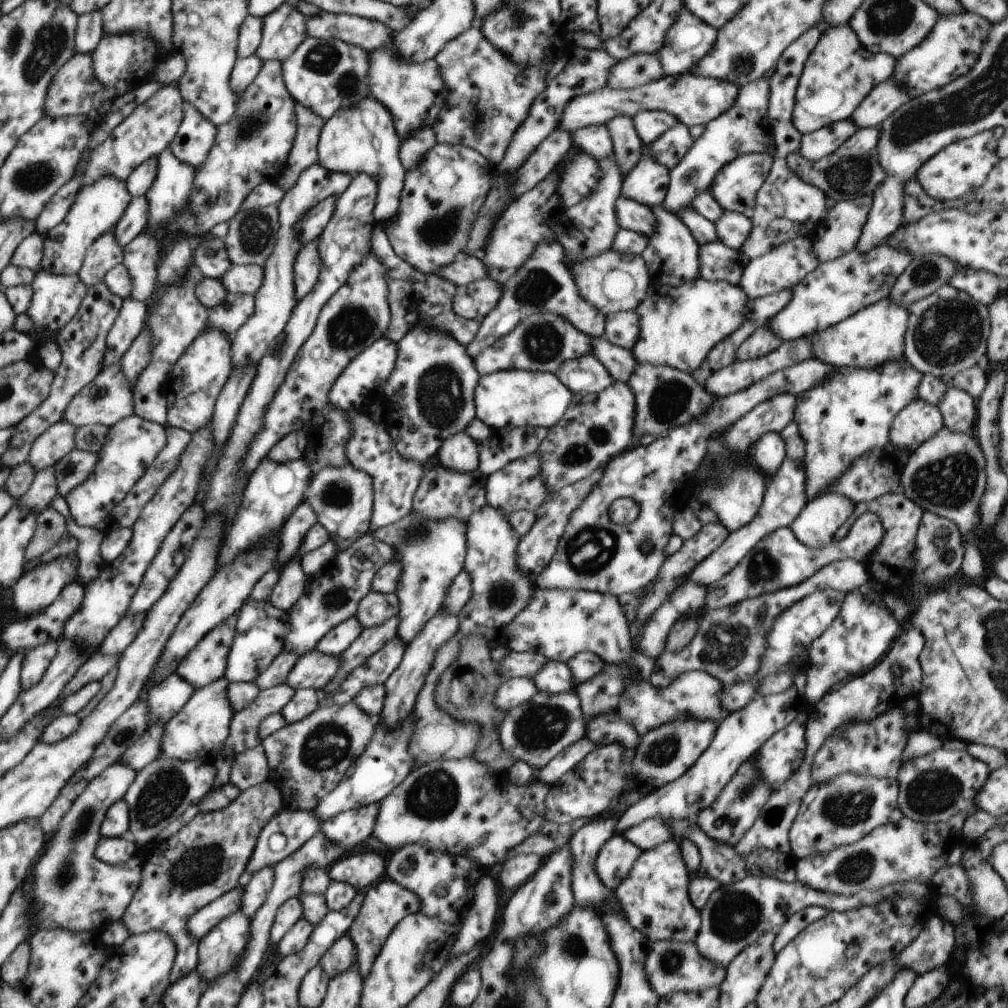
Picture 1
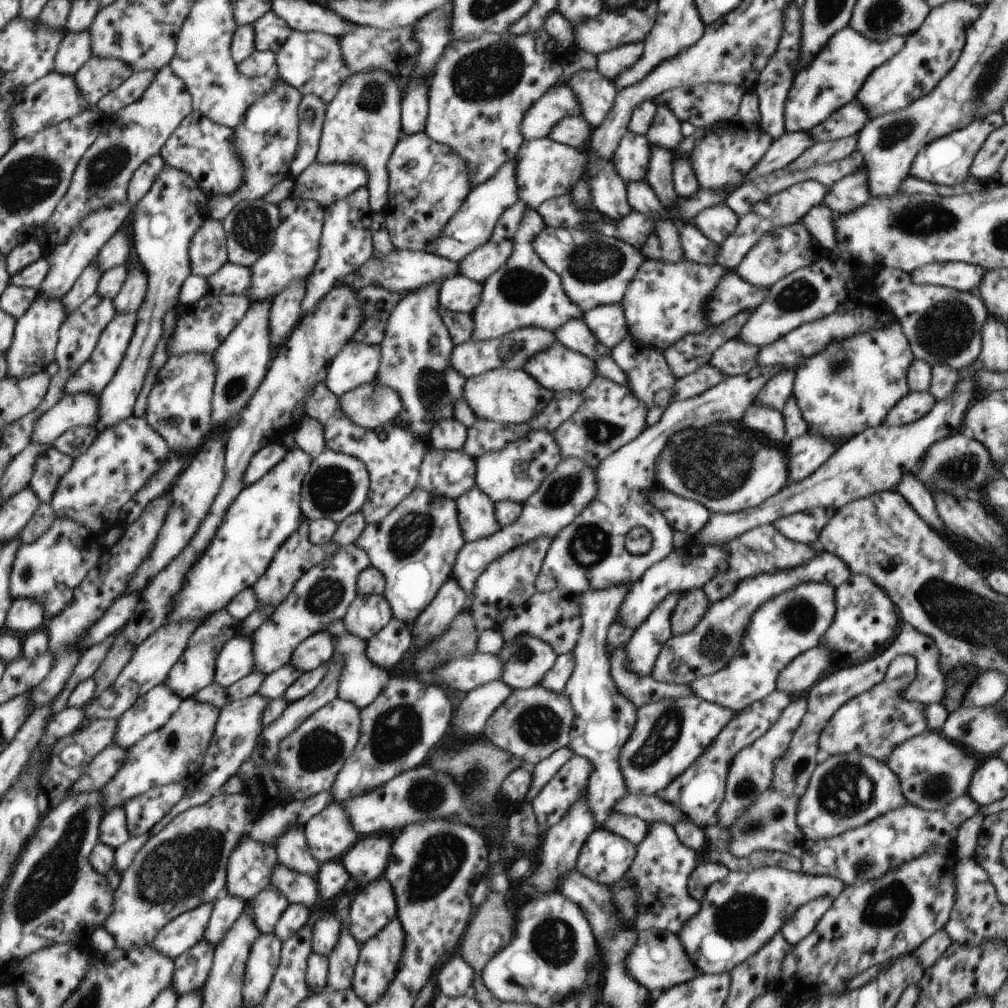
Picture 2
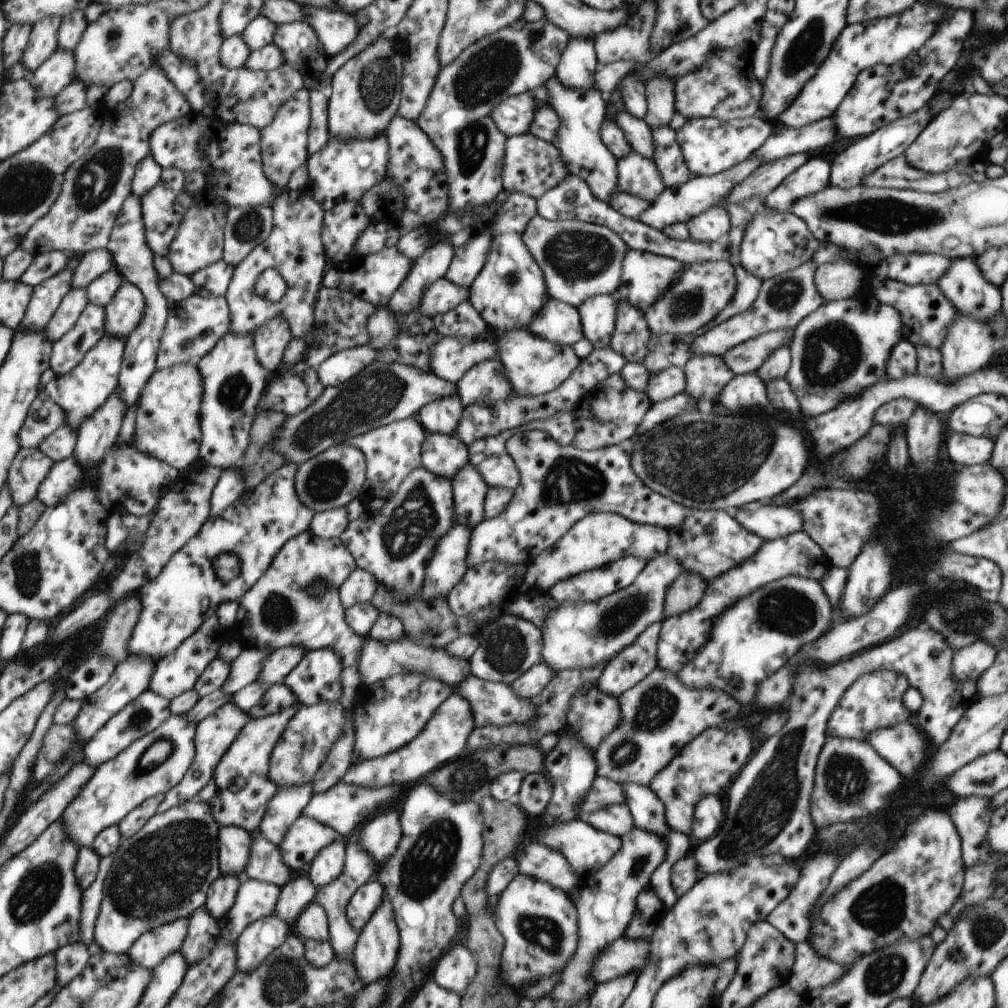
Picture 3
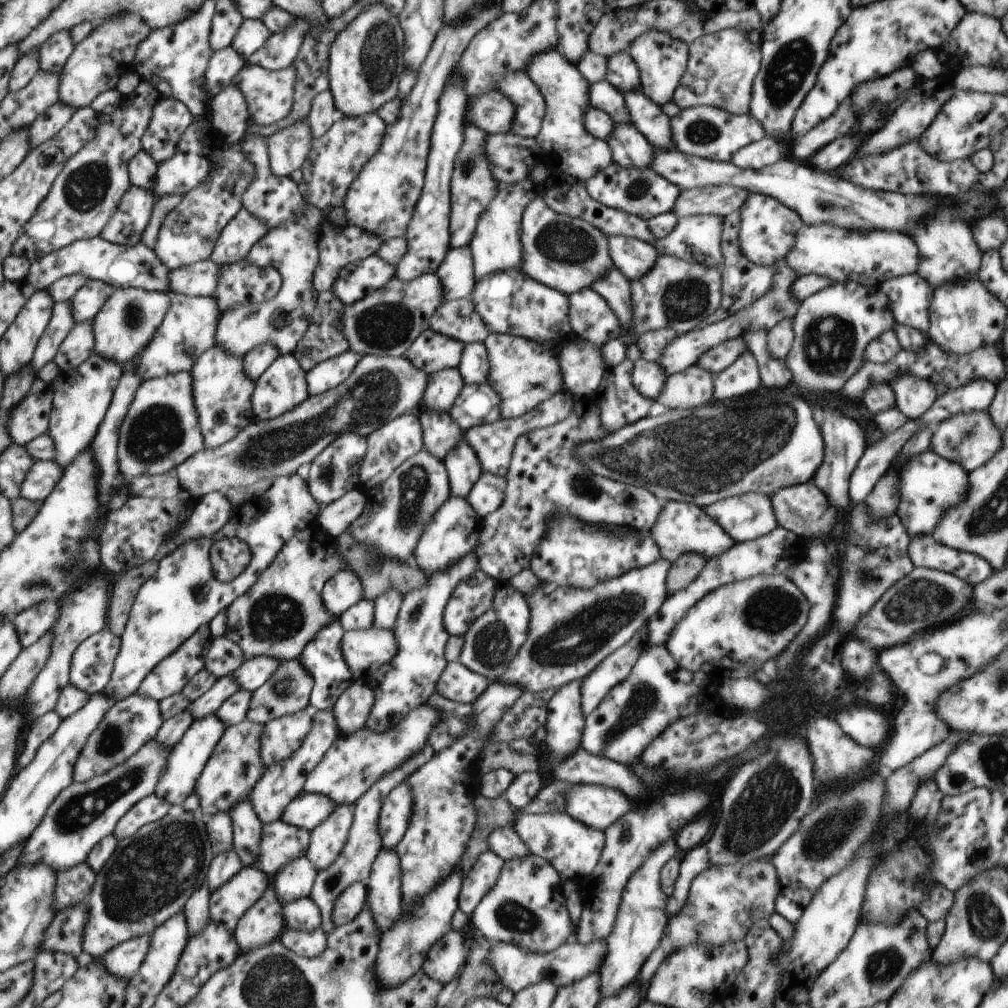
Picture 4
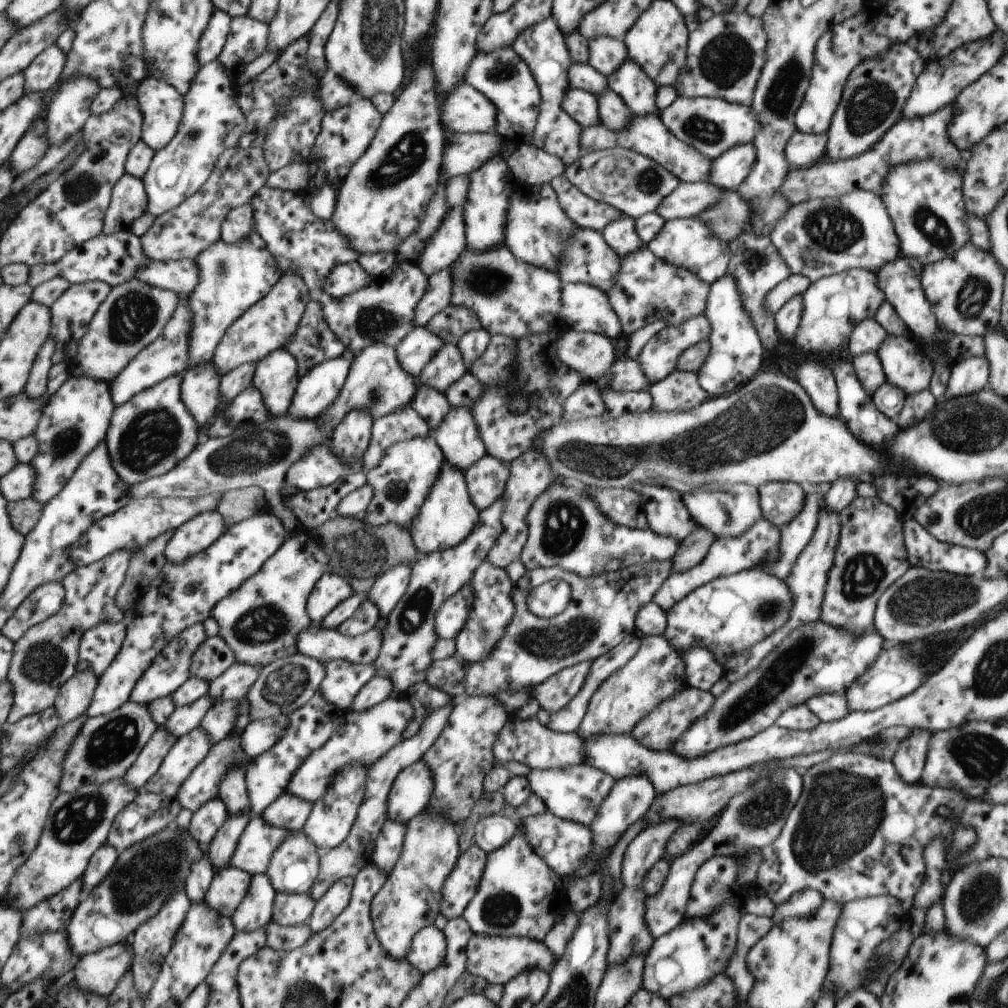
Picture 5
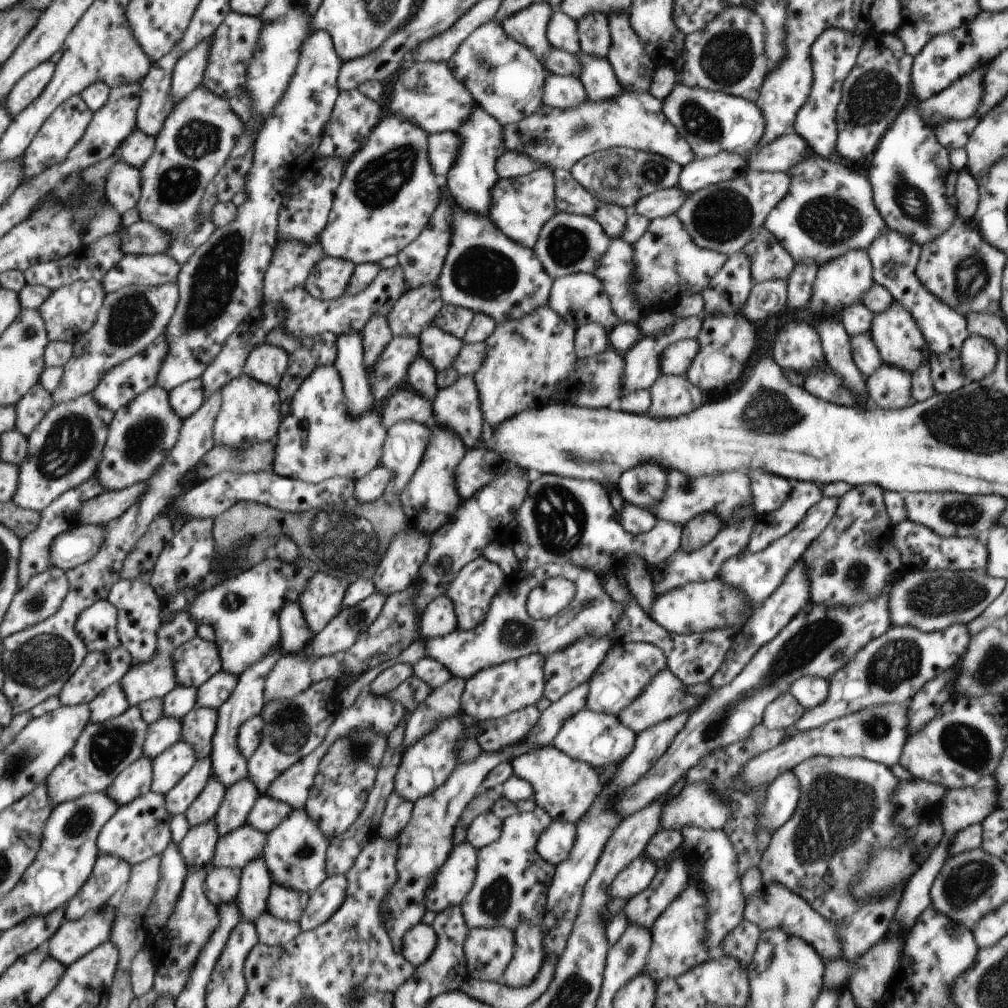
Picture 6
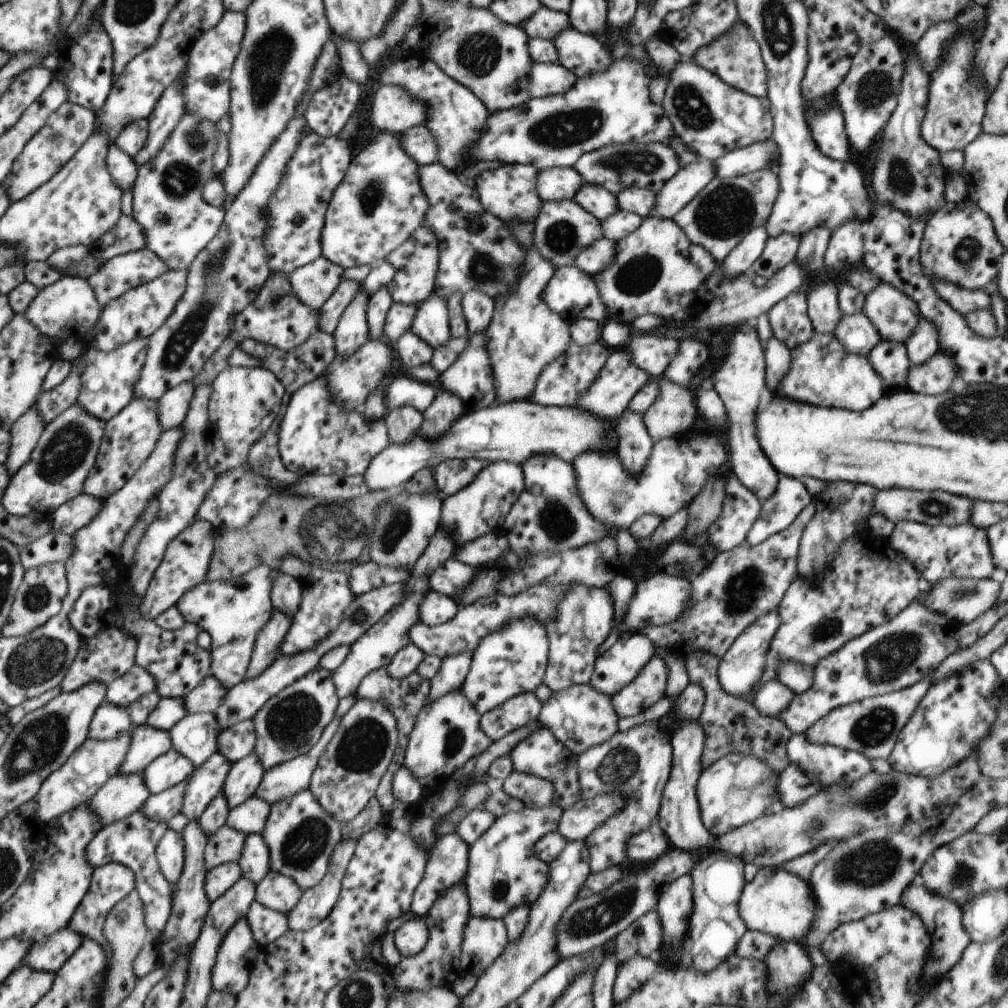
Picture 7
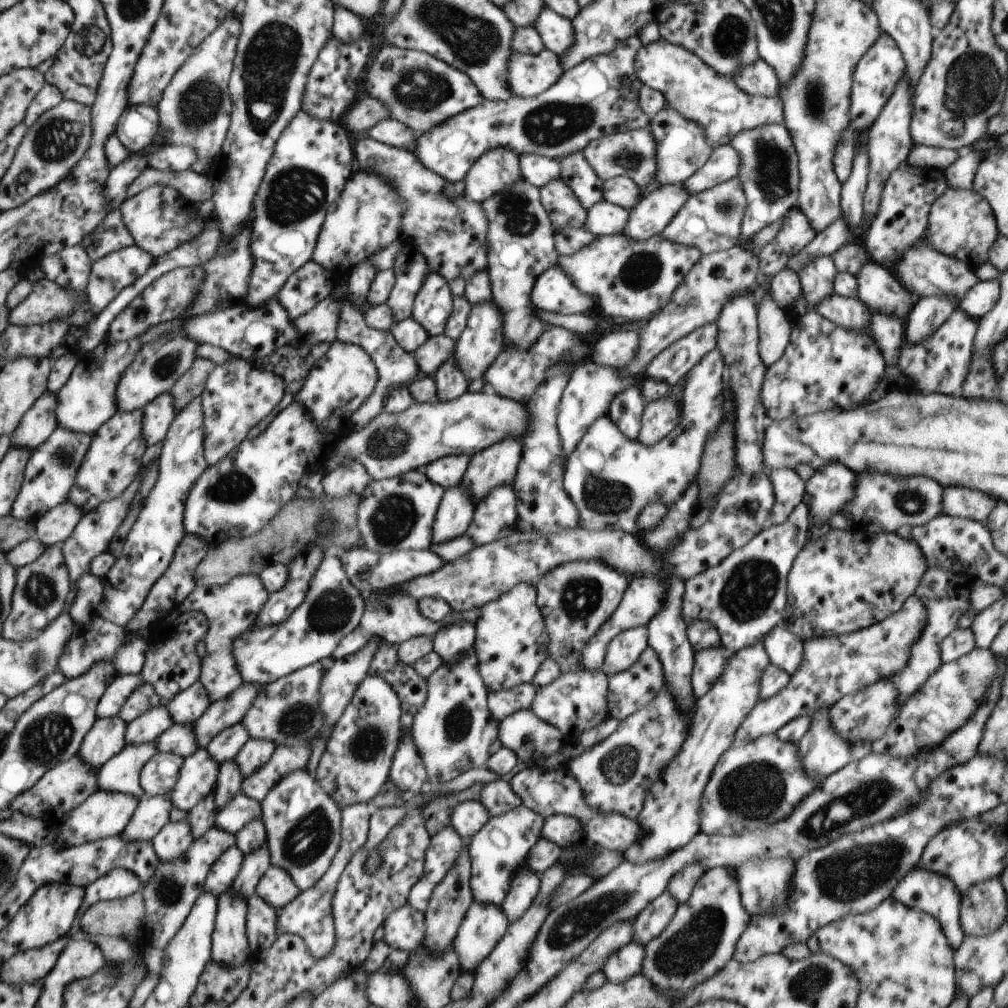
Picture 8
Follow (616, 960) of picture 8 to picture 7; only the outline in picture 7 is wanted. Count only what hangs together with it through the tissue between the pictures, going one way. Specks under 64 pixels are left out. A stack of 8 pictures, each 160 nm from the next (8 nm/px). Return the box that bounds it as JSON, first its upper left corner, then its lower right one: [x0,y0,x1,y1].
[613,955,660,1004]

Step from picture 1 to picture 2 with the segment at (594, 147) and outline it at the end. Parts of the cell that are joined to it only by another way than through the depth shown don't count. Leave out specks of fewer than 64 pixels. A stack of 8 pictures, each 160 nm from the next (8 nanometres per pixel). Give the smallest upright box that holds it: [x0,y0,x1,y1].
[550,115,593,149]

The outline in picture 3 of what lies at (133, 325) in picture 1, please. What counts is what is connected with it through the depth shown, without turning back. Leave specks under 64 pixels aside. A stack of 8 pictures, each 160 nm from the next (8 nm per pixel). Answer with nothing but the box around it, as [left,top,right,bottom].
[43,335,127,430]

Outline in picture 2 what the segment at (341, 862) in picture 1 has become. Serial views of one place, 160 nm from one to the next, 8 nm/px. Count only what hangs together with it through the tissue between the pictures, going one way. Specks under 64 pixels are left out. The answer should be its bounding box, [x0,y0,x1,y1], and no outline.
[340,835,393,884]

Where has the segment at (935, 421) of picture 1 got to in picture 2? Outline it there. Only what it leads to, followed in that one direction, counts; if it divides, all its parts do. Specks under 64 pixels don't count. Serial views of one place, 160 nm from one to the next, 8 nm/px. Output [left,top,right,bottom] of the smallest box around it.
[886,391,937,426]

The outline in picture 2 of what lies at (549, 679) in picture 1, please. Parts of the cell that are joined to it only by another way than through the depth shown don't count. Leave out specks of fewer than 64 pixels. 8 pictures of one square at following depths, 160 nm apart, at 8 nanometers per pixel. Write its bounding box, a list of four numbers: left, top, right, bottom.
[497,635,557,689]

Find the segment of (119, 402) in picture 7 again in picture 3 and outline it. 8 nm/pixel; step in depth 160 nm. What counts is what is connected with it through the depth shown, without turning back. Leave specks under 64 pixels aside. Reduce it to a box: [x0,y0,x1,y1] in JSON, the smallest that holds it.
[157,294,231,370]

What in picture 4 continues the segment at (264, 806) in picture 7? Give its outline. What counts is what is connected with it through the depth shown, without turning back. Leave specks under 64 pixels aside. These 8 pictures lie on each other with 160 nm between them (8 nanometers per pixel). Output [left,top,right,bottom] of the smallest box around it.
[281,792,337,831]

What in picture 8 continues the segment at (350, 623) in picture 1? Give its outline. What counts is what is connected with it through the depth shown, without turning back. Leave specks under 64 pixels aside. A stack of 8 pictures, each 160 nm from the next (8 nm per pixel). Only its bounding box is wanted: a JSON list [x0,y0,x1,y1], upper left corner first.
[165,680,212,725]

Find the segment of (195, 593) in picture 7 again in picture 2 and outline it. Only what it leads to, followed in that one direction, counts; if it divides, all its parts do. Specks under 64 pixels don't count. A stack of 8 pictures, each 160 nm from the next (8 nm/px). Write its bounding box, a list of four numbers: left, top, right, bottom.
[254,519,390,709]

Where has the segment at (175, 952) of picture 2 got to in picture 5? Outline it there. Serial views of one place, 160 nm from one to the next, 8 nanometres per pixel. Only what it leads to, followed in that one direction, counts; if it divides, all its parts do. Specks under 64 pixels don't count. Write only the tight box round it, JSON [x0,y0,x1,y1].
[72,942,134,997]

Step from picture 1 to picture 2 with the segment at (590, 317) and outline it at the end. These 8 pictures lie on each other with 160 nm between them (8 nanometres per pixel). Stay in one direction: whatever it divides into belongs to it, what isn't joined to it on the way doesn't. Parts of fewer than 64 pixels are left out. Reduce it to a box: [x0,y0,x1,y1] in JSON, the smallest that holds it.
[471,209,585,341]

